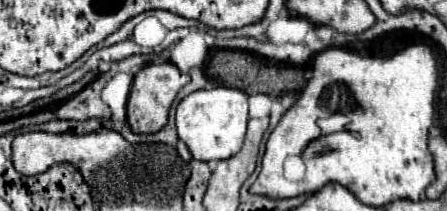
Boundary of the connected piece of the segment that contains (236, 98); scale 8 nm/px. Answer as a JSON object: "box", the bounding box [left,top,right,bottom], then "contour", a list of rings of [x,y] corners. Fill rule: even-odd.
{"box":[176,86,248,162],"contour":[[[214,86],[210,90],[196,90],[186,96],[176,108],[178,138],[188,146],[194,160],[220,162],[234,156],[246,134],[248,122],[248,96],[238,88]]]}

